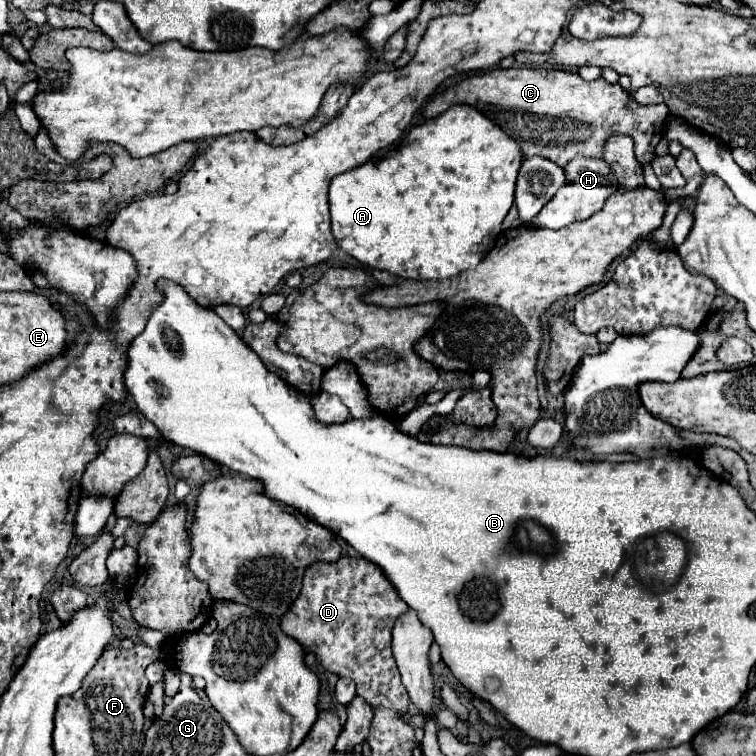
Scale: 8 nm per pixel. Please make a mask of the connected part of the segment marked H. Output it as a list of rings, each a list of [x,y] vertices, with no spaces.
[[[576,157],[576,159],[572,159],[564,167],[564,171],[566,171],[566,183],[542,207],[542,211],[534,217],[534,221],[530,221],[530,225],[534,225],[534,227],[546,227],[546,229],[562,229],[562,227],[566,227],[566,225],[570,225],[574,221],[588,219],[590,215],[594,215],[596,211],[600,211],[602,205],[604,205],[604,201],[610,197],[610,193],[614,193],[618,189],[618,181],[616,181],[614,173],[610,171],[610,167],[602,159]]]

